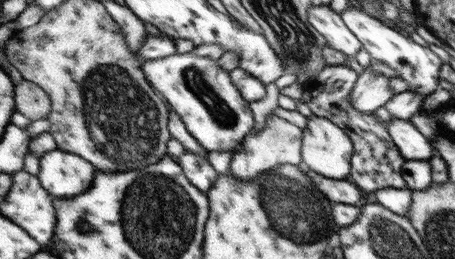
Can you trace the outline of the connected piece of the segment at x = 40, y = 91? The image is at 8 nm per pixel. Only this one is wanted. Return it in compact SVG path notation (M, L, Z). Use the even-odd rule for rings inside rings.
M23 79L16 85L16 111L31 121L47 119L51 112L49 93L42 86Z

